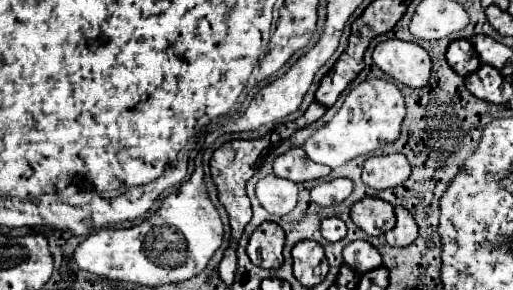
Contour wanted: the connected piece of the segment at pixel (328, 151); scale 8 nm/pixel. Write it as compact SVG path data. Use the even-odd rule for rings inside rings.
M369 79L349 91L339 113L329 123L325 123L323 129L311 135L305 141L303 149L311 161L335 169L359 155L367 155L387 143L397 141L403 117L405 117L405 101L397 85L383 79Z

